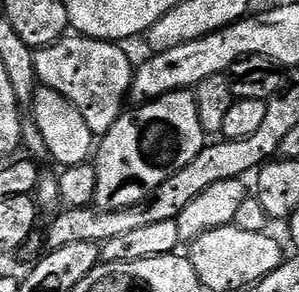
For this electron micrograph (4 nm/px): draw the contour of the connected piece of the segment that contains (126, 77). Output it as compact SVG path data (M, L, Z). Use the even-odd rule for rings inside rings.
M65 36L53 46L41 46L35 51L36 76L41 86L54 88L70 104L82 112L86 124L90 124L93 136L103 136L125 113L132 89L134 62L128 59L123 45L103 42L101 38Z

